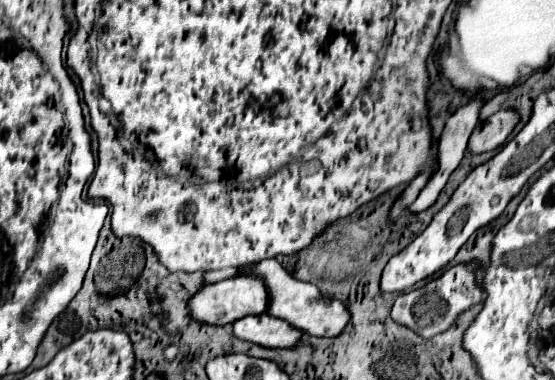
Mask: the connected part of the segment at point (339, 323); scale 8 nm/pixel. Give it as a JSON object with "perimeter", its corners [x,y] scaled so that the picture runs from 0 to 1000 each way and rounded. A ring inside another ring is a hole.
{"perimeter":[[[479,682],[447,703],[418,703],[418,708],[396,708],[396,713],[375,713],[368,718],[368,745],[393,745],[404,734],[418,734],[425,724],[447,724],[447,729],[465,729],[476,739],[479,766],[483,766],[483,808],[479,824],[486,824],[490,834],[512,839],[519,845],[526,861],[555,876],[555,882],[569,882],[569,887],[605,887],[613,882],[613,871],[623,861],[627,850],[627,813],[605,792],[605,787],[591,787],[584,782],[569,750],[562,745],[548,745],[537,739],[533,729],[526,729],[515,708],[508,708],[508,697],[497,682]]]}

